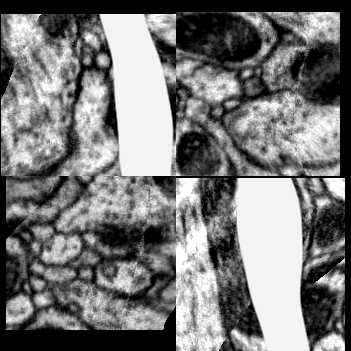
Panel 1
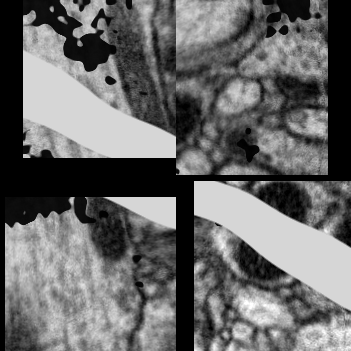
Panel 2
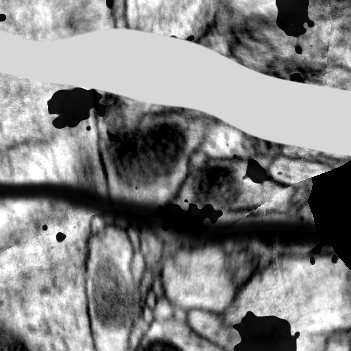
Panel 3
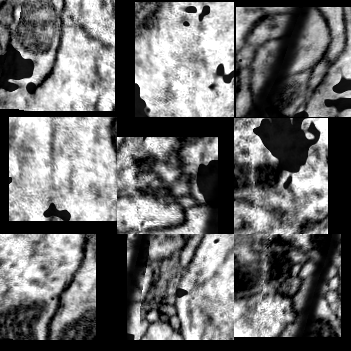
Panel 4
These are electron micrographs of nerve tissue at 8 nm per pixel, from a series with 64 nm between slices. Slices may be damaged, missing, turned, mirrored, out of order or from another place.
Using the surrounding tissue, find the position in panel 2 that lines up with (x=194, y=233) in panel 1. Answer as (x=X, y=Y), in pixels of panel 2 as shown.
(x=102, y=71)

